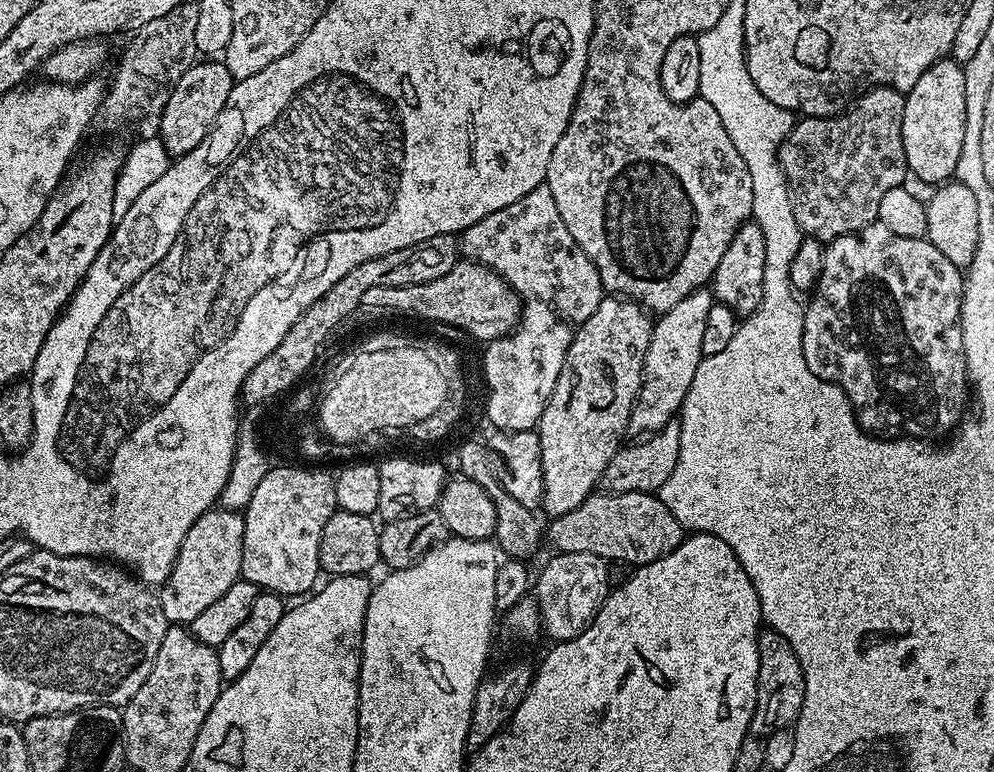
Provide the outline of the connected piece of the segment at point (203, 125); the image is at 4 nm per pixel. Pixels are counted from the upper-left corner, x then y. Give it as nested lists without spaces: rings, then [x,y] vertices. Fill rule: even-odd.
[[[212,58],[193,64],[190,70],[186,70],[186,74],[182,74],[182,78],[178,78],[178,86],[174,86],[158,117],[158,139],[164,144],[169,157],[186,155],[194,150],[194,146],[198,146],[198,142],[202,142],[202,138],[208,136],[210,129],[216,125],[218,114],[222,114],[222,110],[226,108],[226,98],[230,98],[233,83],[230,70],[226,70],[224,63]]]

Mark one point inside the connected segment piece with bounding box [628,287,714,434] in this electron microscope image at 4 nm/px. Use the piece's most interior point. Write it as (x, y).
(675, 349)

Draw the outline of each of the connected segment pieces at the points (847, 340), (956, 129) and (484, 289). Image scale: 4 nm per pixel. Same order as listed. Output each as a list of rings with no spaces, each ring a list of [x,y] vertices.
[[[879,222],[866,226],[857,232],[839,236],[827,241],[822,258],[822,270],[816,280],[815,288],[811,289],[812,301],[807,301],[804,310],[804,333],[802,334],[802,354],[806,358],[806,366],[820,380],[838,386],[846,394],[850,406],[854,410],[856,420],[869,436],[885,438],[911,438],[925,442],[936,442],[947,437],[965,419],[964,403],[970,400],[970,377],[968,362],[964,358],[962,342],[962,326],[960,311],[964,297],[965,273],[938,246],[931,244],[924,236],[903,237],[894,234],[889,227]]]
[[[951,58],[934,62],[912,89],[904,97],[902,114],[902,146],[906,150],[908,171],[922,182],[939,186],[956,176],[958,158],[962,154],[964,135],[966,134],[966,74],[963,67]]]
[[[467,258],[461,259],[442,278],[418,286],[374,286],[360,299],[360,308],[377,308],[380,312],[401,312],[436,324],[449,324],[476,340],[491,342],[508,335],[520,323],[520,296],[499,274]]]

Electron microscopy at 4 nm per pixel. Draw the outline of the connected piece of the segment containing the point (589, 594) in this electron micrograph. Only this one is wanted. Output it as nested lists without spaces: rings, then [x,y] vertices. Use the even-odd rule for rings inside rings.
[[[556,552],[534,580],[534,599],[540,607],[540,623],[553,641],[573,640],[594,622],[598,610],[610,591],[608,584],[609,561],[598,554],[585,552]]]

